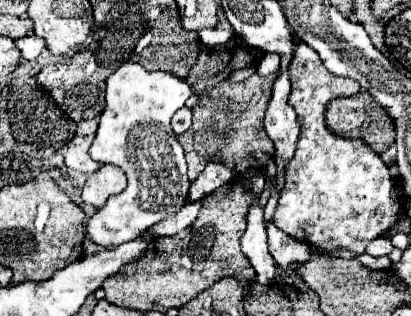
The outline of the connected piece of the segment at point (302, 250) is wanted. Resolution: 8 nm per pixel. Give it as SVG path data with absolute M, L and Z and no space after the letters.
M267 223L267 235L269 235L269 247L271 255L275 259L275 265L285 271L297 271L299 265L309 261L311 247L307 243L301 243L289 235L285 235L281 229L275 227L275 223Z

